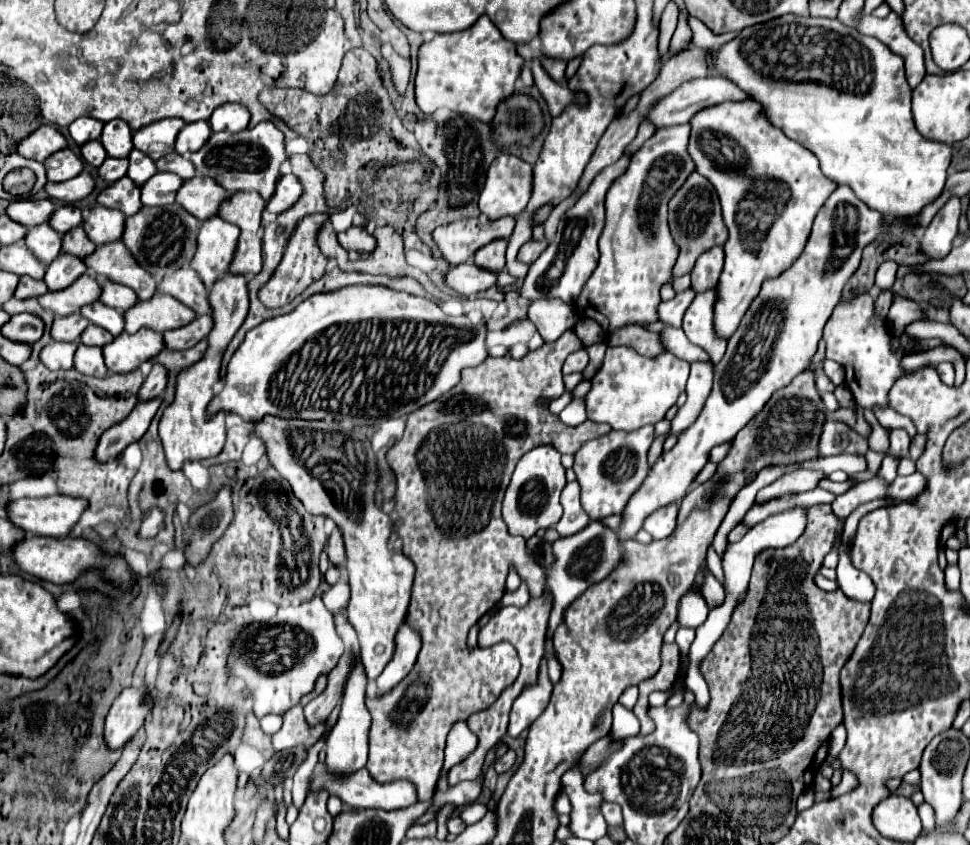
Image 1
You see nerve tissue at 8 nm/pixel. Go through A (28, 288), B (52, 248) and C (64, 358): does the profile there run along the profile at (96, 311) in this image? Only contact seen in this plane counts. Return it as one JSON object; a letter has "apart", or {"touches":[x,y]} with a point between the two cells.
{"A":"apart","B":"apart","C":"apart"}

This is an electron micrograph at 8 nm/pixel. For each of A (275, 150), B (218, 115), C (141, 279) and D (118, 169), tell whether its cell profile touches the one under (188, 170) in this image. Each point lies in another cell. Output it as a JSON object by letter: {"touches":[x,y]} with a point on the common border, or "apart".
{"A":{"touches":[192,164]},"B":"apart","C":"apart","D":"apart"}

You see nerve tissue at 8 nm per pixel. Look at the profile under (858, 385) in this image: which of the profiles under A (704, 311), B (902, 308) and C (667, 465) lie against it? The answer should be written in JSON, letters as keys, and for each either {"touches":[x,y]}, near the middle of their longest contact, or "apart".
{"A":"apart","B":{"touches":[889,327]},"C":{"touches":[829,318]}}

